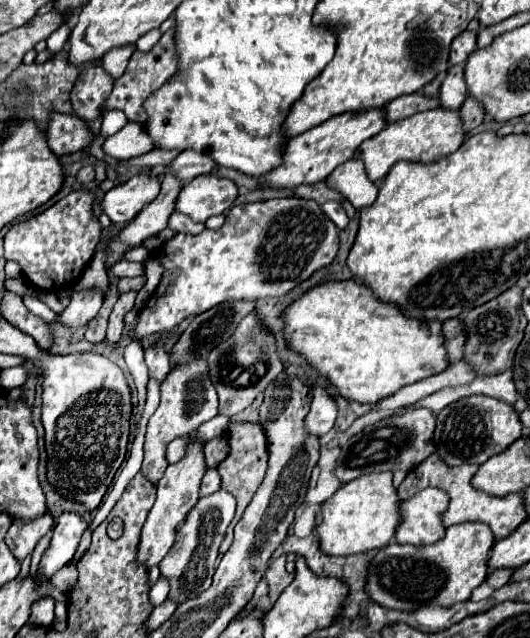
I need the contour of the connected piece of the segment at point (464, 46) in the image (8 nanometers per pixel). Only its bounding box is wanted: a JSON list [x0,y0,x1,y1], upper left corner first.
[449,31,477,65]

